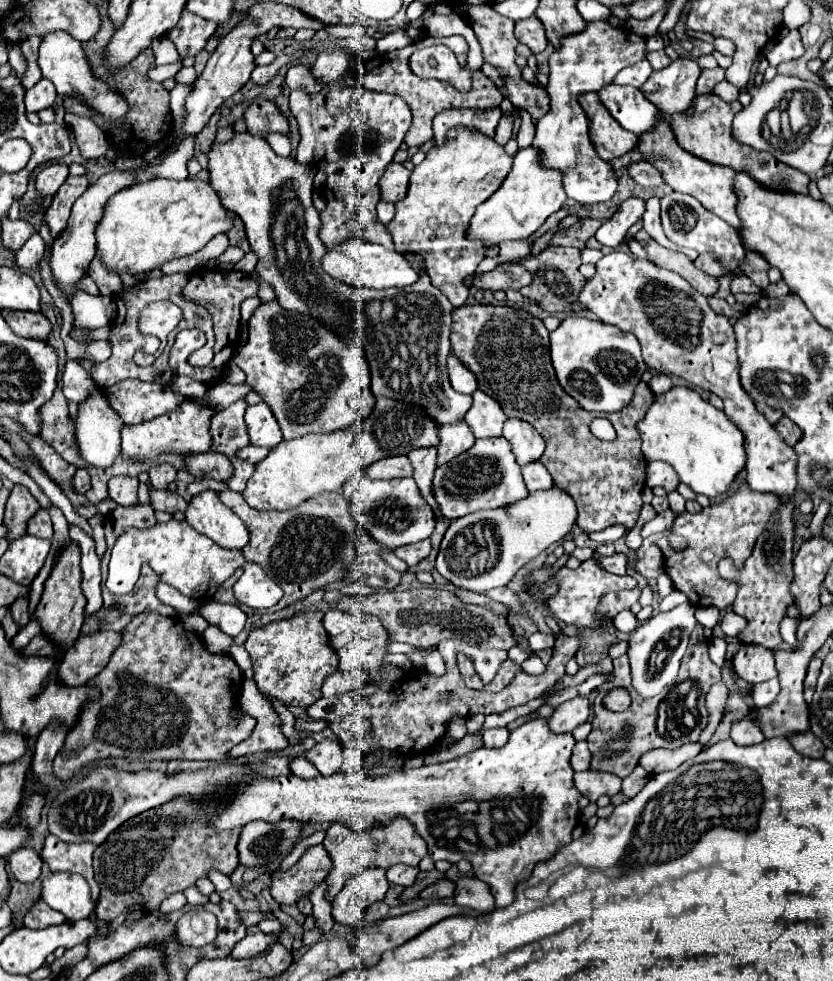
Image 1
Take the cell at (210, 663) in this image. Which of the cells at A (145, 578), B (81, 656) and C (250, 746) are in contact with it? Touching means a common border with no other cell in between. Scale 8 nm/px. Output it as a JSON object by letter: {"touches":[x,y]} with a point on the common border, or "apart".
{"A":{"touches":[156,612]},"B":{"touches":[109,659]},"C":{"touches":[244,713]}}

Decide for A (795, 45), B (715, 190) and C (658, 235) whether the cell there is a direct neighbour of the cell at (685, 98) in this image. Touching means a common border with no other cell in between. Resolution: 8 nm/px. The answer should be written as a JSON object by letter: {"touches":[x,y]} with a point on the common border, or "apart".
{"A":"apart","B":{"touches":[662,112]},"C":"apart"}

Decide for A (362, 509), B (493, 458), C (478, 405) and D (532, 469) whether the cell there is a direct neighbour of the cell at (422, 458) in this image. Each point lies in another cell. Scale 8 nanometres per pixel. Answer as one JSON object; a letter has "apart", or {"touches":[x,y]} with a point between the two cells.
{"A":{"touches":[423,496]},"B":{"touches":[431,489]},"C":"apart","D":"apart"}

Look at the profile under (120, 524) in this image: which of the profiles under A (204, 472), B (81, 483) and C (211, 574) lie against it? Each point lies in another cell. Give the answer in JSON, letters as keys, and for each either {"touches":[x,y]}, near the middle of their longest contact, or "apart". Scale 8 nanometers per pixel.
{"A":"apart","B":"apart","C":{"touches":[115,544]}}

